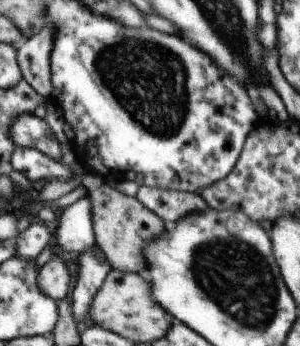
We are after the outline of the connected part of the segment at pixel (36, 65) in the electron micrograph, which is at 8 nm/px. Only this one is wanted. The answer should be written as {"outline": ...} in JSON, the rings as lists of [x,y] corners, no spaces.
{"outline":[[[48,25],[33,37],[25,38],[16,50],[22,79],[30,84],[42,98],[51,98],[53,86],[50,76],[50,53],[54,27]]]}

